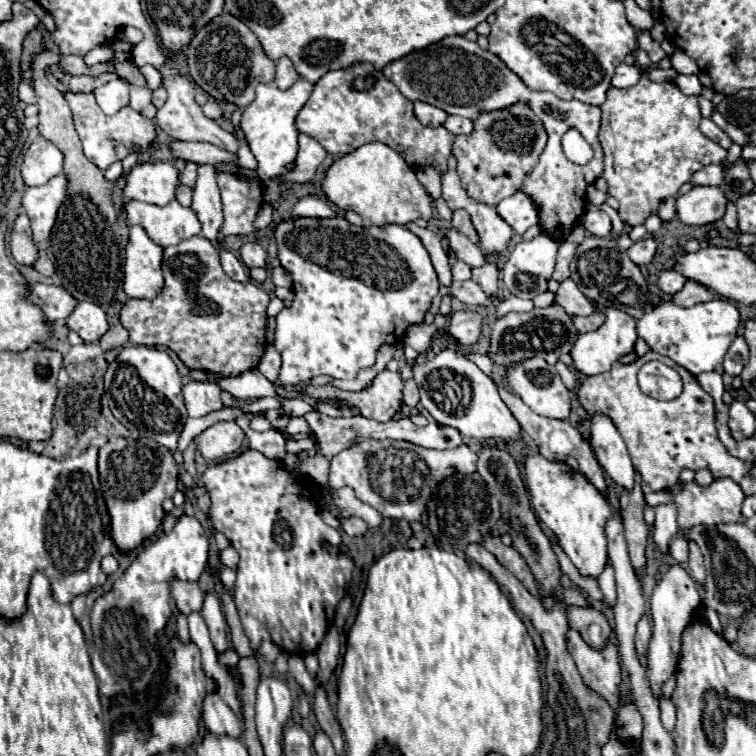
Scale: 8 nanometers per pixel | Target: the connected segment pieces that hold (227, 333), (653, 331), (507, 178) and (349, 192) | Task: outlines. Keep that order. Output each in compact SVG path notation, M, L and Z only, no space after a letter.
M193 236L191 240L163 248L161 268L165 276L163 292L153 300L127 300L121 308L119 320L129 332L129 344L167 346L181 358L187 368L221 374L223 378L241 376L247 370L257 368L267 346L265 322L269 294L255 282L231 280L219 264L219 250L203 236Z
M713 298L691 308L663 302L637 320L637 334L647 340L653 352L669 356L673 362L687 368L695 376L701 372L723 374L723 356L737 336L737 326L739 310L735 304L723 298Z
M519 102L511 108L501 108L495 112L483 112L475 120L475 128L471 134L463 134L455 138L453 154L457 158L457 172L463 182L467 194L479 202L489 206L499 204L499 200L515 194L527 172L535 168L539 162L539 154L543 152L547 142L547 132L543 122L527 104Z
M371 142L357 148L351 154L337 158L329 170L325 172L321 184L329 202L333 202L339 210L353 210L361 218L371 220L373 226L387 224L409 224L417 218L431 220L431 204L433 198L419 184L416 170L407 164L393 148Z

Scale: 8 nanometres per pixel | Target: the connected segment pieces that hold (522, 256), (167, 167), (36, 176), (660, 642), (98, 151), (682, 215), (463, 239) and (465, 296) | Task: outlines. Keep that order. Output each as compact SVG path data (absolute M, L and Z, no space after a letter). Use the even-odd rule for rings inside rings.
M541 234L531 242L519 242L509 256L509 262L503 268L503 282L511 294L519 298L535 298L537 294L547 290L547 282L555 268L555 258L559 252L559 240L553 236ZM519 272L527 272L537 278L537 288L529 292L521 292L515 284Z
M171 162L135 164L127 174L123 196L131 200L165 206L175 198L177 184L177 168Z
M41 136L35 138L35 142L27 148L21 164L21 178L25 186L41 186L61 170L63 154L59 152L59 148Z
M673 564L665 576L655 584L653 596L651 596L651 614L653 614L653 638L647 652L647 676L651 682L651 688L655 694L659 694L661 682L665 682L675 668L679 648L681 648L681 632L691 622L691 616L695 608L701 606L701 596L697 592L697 582L691 578L691 574L679 566Z
M67 92L65 100L67 100L69 108L73 110L75 128L83 142L85 156L101 170L107 170L113 162L119 162L119 160L127 158L129 154L143 154L157 142L157 130L155 130L153 120L141 116L139 112L135 112L131 108L123 108L111 118L111 116L103 114L99 104L95 102L93 92L89 92L89 94Z
M693 186L687 194L677 198L675 214L683 224L713 224L723 218L727 198L715 186Z
M453 228L445 230L445 236L449 238L449 246L451 246L451 250L455 252L455 256L457 256L459 260L467 262L471 268L477 268L477 266L483 266L483 264L485 264L483 252L481 252L479 246L473 244L467 236L459 234L459 232L453 230Z
M472 280L453 281L450 287L441 286L437 296L433 299L429 311L436 315L439 312L439 305L442 298L450 294L465 304L478 304L483 306L497 305L500 300L497 295L487 296L481 287Z

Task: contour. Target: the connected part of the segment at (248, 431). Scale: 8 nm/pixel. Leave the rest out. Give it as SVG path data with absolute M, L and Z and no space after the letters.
M245 417L235 419L235 422L244 430L245 435L249 438L249 446L253 450L259 450L267 458L273 460L283 460L285 458L285 438L277 430L265 430L265 432L256 432L249 426L250 420Z

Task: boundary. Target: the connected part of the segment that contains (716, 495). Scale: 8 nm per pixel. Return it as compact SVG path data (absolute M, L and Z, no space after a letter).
M719 478L713 480L707 488L699 486L695 480L681 484L675 482L671 488L667 490L659 490L653 494L647 494L645 500L649 506L657 506L657 504L673 504L677 506L677 524L681 530L699 526L699 524L723 524L723 522L739 522L741 520L741 502L743 502L745 494L739 488L739 484L735 484L731 478Z

